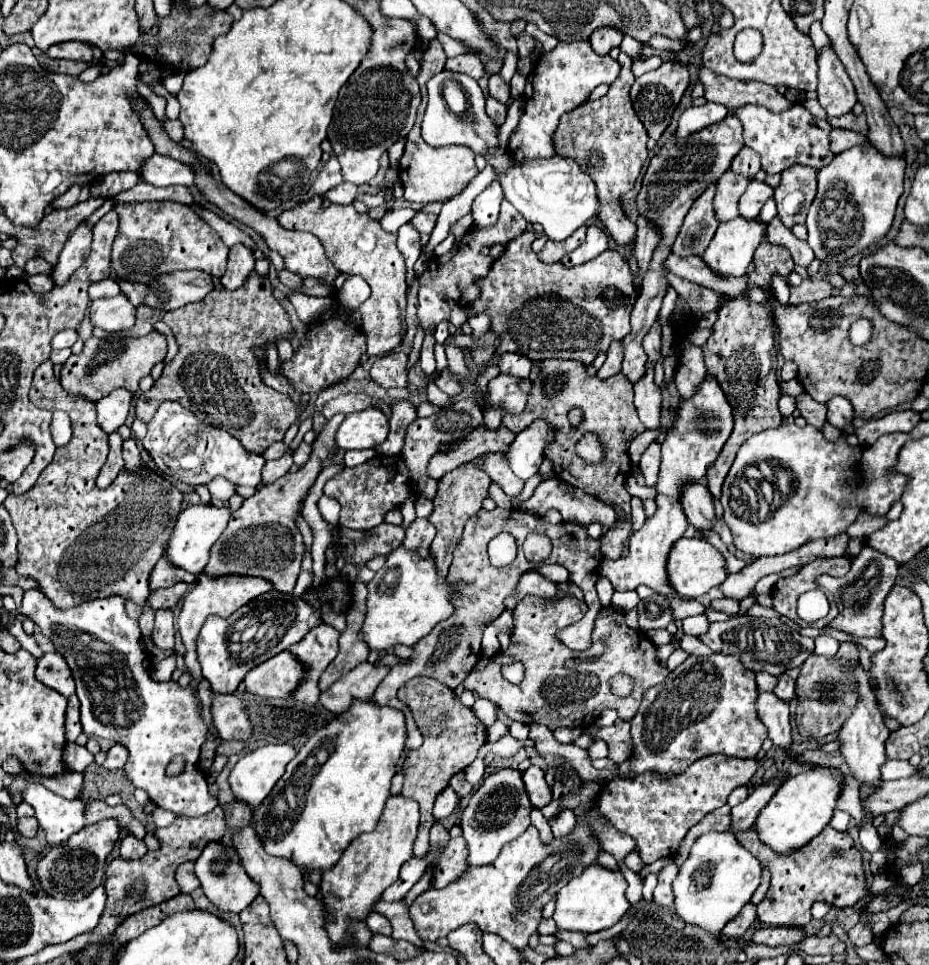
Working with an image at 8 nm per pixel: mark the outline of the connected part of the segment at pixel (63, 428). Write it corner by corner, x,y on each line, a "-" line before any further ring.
54,412
50,432
56,446
66,446
70,442
72,430
70,430
70,420
66,418
66,412

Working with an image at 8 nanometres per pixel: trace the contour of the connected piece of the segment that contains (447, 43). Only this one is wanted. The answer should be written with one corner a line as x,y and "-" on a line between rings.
438,34
436,38
440,40
440,44
442,44
442,48
444,48
446,56
450,56
450,58
452,58
452,56
468,54
468,52
466,52
466,44
458,44
458,40
454,40
454,38
446,36
446,34

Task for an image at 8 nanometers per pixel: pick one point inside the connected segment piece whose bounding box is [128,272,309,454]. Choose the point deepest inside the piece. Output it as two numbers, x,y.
215,374

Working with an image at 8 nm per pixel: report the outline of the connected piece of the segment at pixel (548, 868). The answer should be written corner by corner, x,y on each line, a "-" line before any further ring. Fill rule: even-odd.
528,826
522,836
506,844
494,864
468,866
464,874
446,888
422,892
410,906
410,916
418,936
426,942
446,938
452,930
472,922
482,932
492,932
508,940
516,948
528,946
530,934
542,920
542,906
568,884
570,876
578,876
588,864
596,862
596,838
588,828
576,826
568,838
552,840
544,846
538,830

